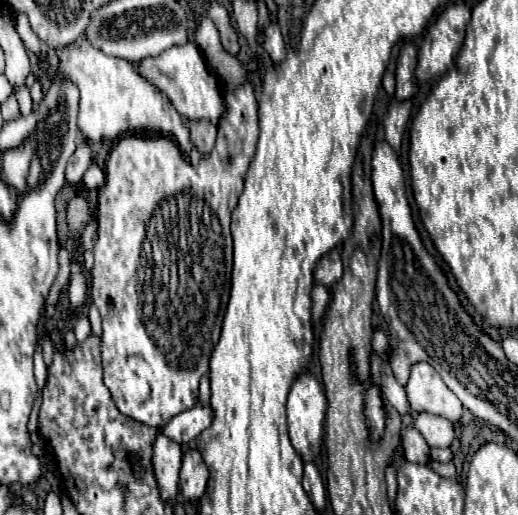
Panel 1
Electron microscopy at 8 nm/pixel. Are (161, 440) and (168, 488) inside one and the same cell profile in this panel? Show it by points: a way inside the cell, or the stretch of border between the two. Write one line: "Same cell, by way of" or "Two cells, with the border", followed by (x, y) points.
Same cell, by way of (165, 464)

